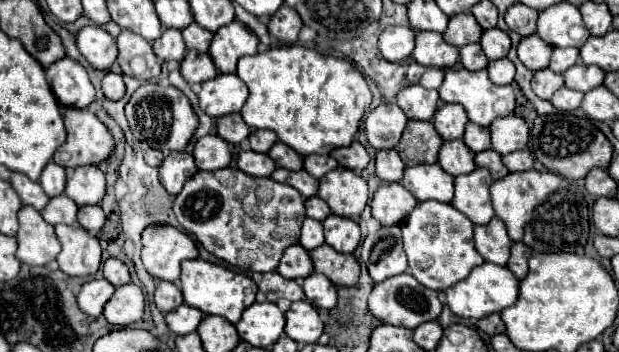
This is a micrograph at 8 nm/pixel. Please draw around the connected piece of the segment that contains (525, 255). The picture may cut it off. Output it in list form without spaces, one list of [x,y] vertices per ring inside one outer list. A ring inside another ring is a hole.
[[[515,242],[513,246],[511,246],[511,258],[509,258],[509,264],[507,264],[507,268],[519,278],[519,280],[523,280],[525,276],[527,276],[527,260],[531,258],[531,250],[529,250],[529,246],[523,246],[523,244],[519,244],[519,242]]]

